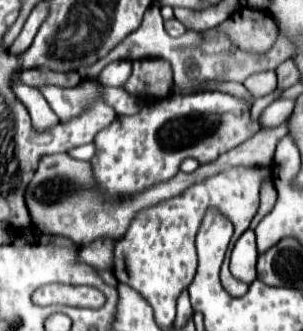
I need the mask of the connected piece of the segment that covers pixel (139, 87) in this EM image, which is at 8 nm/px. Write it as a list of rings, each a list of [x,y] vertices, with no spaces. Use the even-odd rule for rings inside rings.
[[[135,60],[133,74],[125,84],[131,94],[161,94],[167,96],[173,84],[169,62],[163,60]]]

